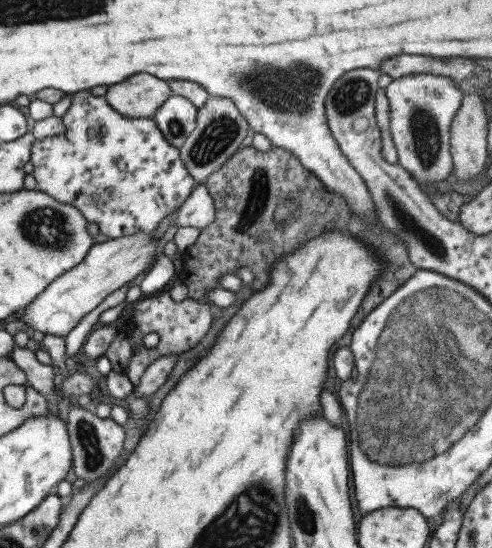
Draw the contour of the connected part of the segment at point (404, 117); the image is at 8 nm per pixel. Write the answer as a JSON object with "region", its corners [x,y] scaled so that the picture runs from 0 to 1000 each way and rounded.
{"region":[[[850,133],[817,137],[785,155],[793,199],[791,239],[807,279],[807,301],[852,338],[882,341],[921,316],[913,281],[913,230],[943,170],[911,141]]]}

